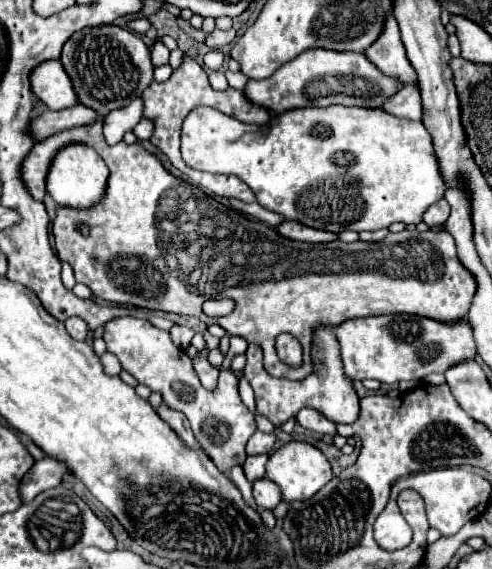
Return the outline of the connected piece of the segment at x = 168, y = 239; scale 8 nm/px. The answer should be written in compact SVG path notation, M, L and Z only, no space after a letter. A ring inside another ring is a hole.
M104 116L96 118L96 122L90 126L74 126L72 130L38 142L38 146L32 146L28 152L28 158L24 158L24 170L20 170L20 178L24 178L24 186L28 186L32 198L42 200L46 196L46 172L56 152L66 144L90 144L110 168L108 194L104 194L104 202L100 202L100 206L92 206L92 210L72 210L68 206L60 206L56 210L52 230L60 260L68 262L74 270L76 282L90 286L98 298L122 306L190 314L206 324L218 324L230 336L240 336L248 344L260 344L266 354L266 372L288 380L302 380L312 374L314 366L310 348L312 336L320 326L336 328L340 322L352 318L384 314L418 314L442 322L456 322L468 314L476 284L472 282L472 274L460 266L454 238L448 232L390 232L382 244L360 240L350 244L294 242L282 238L274 228L244 218L240 212L226 208L212 196L204 194L200 188L172 176L144 146L126 142L110 146L104 140L102 128ZM210 298L234 298L236 308L230 316L210 318L202 312L202 302ZM280 332L290 332L302 342L304 368L286 368L286 364L280 362L274 350L274 340Z

